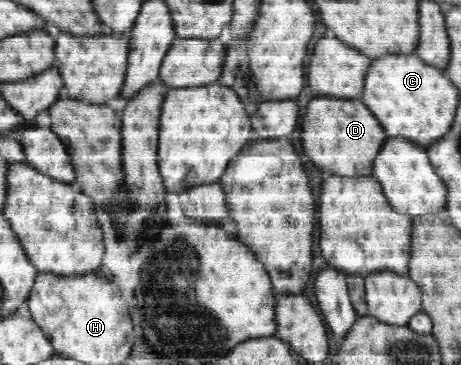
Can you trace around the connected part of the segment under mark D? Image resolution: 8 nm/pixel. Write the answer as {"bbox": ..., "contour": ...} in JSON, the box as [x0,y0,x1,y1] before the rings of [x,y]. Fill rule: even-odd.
{"bbox":[300,98,387,177],"contour":[[[313,98],[311,100],[305,126],[300,132],[303,148],[307,152],[311,152],[311,154],[305,155],[309,156],[315,167],[321,164],[323,170],[325,168],[335,170],[341,177],[371,176],[374,158],[381,150],[381,142],[383,142],[383,138],[387,138],[387,134],[383,134],[378,117],[374,113],[371,114],[369,110],[370,108],[365,106],[365,103],[359,98],[345,100]],[[319,116],[321,116],[321,126],[319,126],[319,122],[317,122],[317,126],[307,124],[311,118],[319,120]]]}

